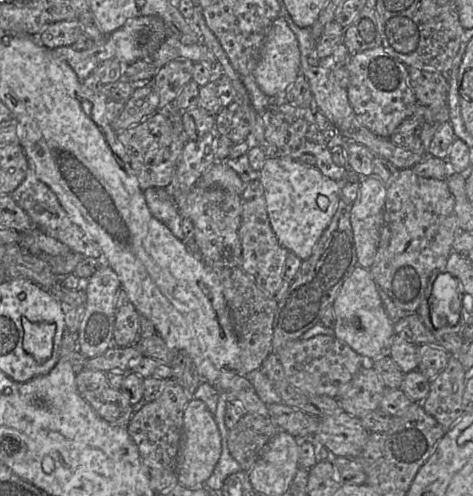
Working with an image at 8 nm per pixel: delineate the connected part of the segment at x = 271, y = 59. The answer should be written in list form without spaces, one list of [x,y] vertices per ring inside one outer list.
[[[281,16],[272,23],[264,43],[254,77],[261,91],[270,98],[284,94],[300,74],[300,50],[296,36]]]

